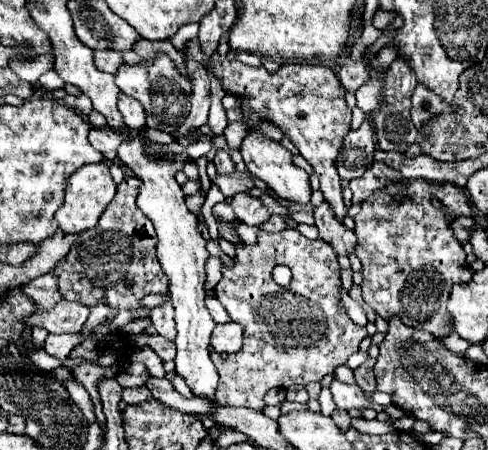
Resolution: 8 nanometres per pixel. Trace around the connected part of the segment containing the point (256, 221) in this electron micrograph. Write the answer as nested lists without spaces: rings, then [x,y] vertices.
[[[244,192],[236,194],[230,202],[230,206],[234,208],[234,214],[240,222],[248,224],[248,226],[262,226],[268,218],[270,212],[262,206],[262,202],[258,198],[250,198]]]

